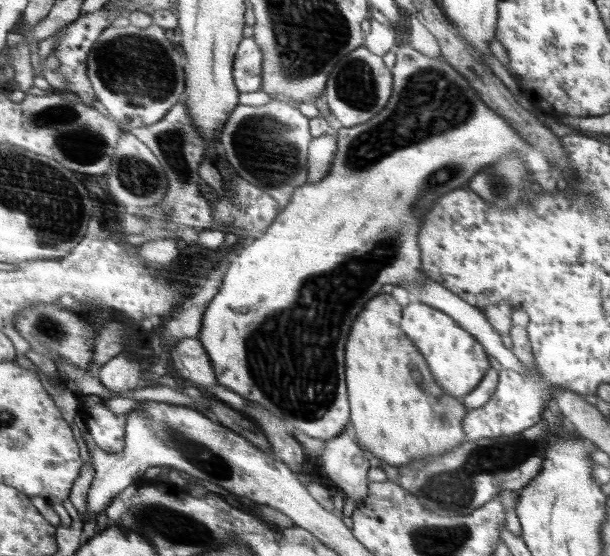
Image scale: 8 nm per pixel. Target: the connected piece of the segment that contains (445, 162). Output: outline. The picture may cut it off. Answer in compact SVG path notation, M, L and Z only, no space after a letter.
M409 44L395 47L395 65L391 68L393 73L392 100L385 109L363 122L350 128L342 127L337 132L337 149L331 162L330 170L318 184L300 186L293 193L292 200L278 213L276 220L264 232L256 234L252 244L243 248L238 256L229 264L225 272L221 290L210 301L202 317L202 326L197 336L209 353L214 369L216 369L219 385L229 388L250 403L256 403L284 423L290 424L310 436L326 442L338 435L346 428L352 414L348 410L348 394L344 384L344 344L348 332L352 330L354 318L358 318L361 310L382 292L384 284L423 284L425 270L421 267L421 245L418 233L421 224L435 202L451 190L462 188L474 178L482 169L493 164L494 161L510 155L518 155L521 161L528 164L529 143L517 133L516 127L508 123L504 115L494 111L486 105L484 99L477 94L476 89L456 68L441 58L432 58L430 55L416 51Z

